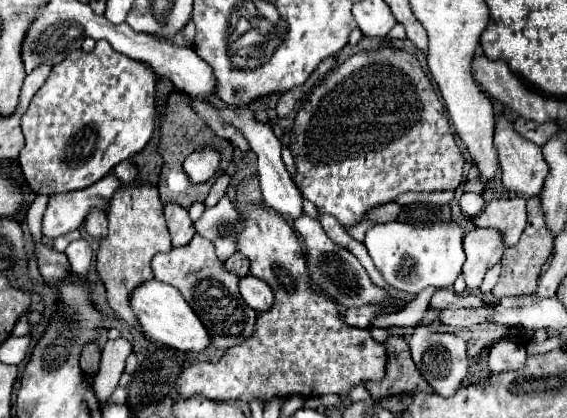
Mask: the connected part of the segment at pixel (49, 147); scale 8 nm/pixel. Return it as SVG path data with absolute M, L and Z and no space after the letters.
M97 41L91 53L73 51L61 63L53 65L53 71L45 85L35 93L29 109L21 117L21 129L25 135L25 147L19 155L19 163L27 185L35 193L55 195L85 189L103 179L111 167L137 155L153 137L155 131L155 89L159 77L147 67L147 63L135 63L127 55L117 53L107 41Z

